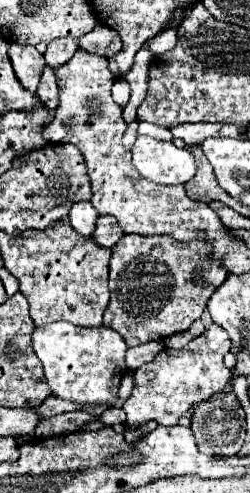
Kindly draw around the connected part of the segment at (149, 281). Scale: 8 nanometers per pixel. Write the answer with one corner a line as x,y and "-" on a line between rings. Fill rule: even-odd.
124,234
112,248
108,278
110,304
104,312
104,326
110,326
118,334
122,334
128,346
138,346
150,340
164,340
176,332
184,332
194,320
202,316
208,298
226,280
226,276
228,272
222,266
214,266
214,262
210,260
210,242
202,236
188,244
180,244
168,236
148,238
138,234

